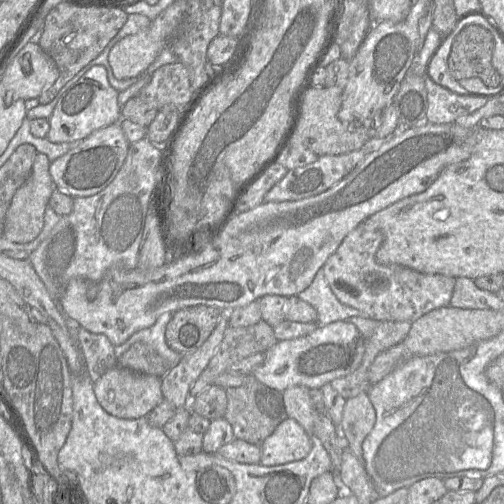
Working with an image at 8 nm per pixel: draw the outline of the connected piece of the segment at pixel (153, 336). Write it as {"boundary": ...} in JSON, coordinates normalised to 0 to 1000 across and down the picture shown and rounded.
{"boundary":[[[339,619],[323,621],[302,647],[268,659],[248,681],[228,687],[230,708],[236,710],[266,681],[280,679],[298,685],[317,706],[329,712],[337,730],[351,724],[363,704],[341,694],[327,673],[329,647],[341,631],[341,623]]]}

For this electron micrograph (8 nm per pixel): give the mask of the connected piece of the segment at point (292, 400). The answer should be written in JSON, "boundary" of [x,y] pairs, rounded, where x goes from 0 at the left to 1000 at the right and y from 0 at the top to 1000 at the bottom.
{"boundary":[[[601,764],[573,768],[562,776],[562,794],[569,825],[587,833],[619,865],[629,819],[643,815],[623,810],[613,776],[615,770]]]}

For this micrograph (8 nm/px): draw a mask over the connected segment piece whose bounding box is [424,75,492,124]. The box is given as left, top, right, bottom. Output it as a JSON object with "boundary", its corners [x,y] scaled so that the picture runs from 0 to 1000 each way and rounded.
{"boundary":[[[849,149],[841,151],[847,179],[847,242],[889,246],[958,212],[976,190],[911,188],[865,167]]]}

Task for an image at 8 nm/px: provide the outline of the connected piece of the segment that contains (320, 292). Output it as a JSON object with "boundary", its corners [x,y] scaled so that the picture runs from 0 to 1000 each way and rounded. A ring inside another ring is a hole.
{"boundary":[[[641,530],[629,538],[615,567],[589,587],[627,613],[631,649],[665,637],[690,635],[694,629],[724,629],[714,615],[685,605],[667,591],[645,550]]]}

